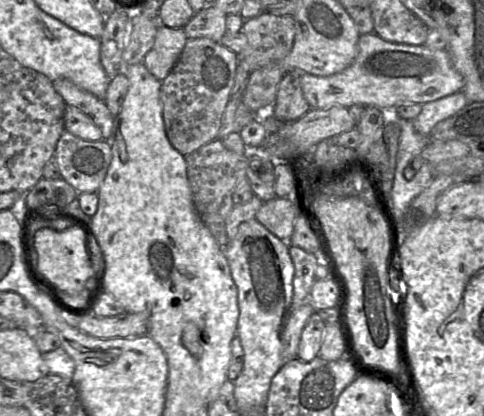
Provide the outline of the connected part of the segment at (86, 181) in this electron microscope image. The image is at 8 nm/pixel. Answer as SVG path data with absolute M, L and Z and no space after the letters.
M64 131L60 136L53 159L61 178L79 193L97 193L112 160L109 141L83 140Z

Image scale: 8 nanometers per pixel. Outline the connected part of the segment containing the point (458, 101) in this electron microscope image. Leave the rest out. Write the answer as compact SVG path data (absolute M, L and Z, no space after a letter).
M462 91L424 103L419 115L412 120L414 128L427 137L436 124L453 116L468 103Z

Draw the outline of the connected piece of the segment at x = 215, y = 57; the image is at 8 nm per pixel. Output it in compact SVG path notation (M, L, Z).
M208 38L188 39L177 63L161 82L163 121L172 146L186 156L217 138L234 85L238 55Z

